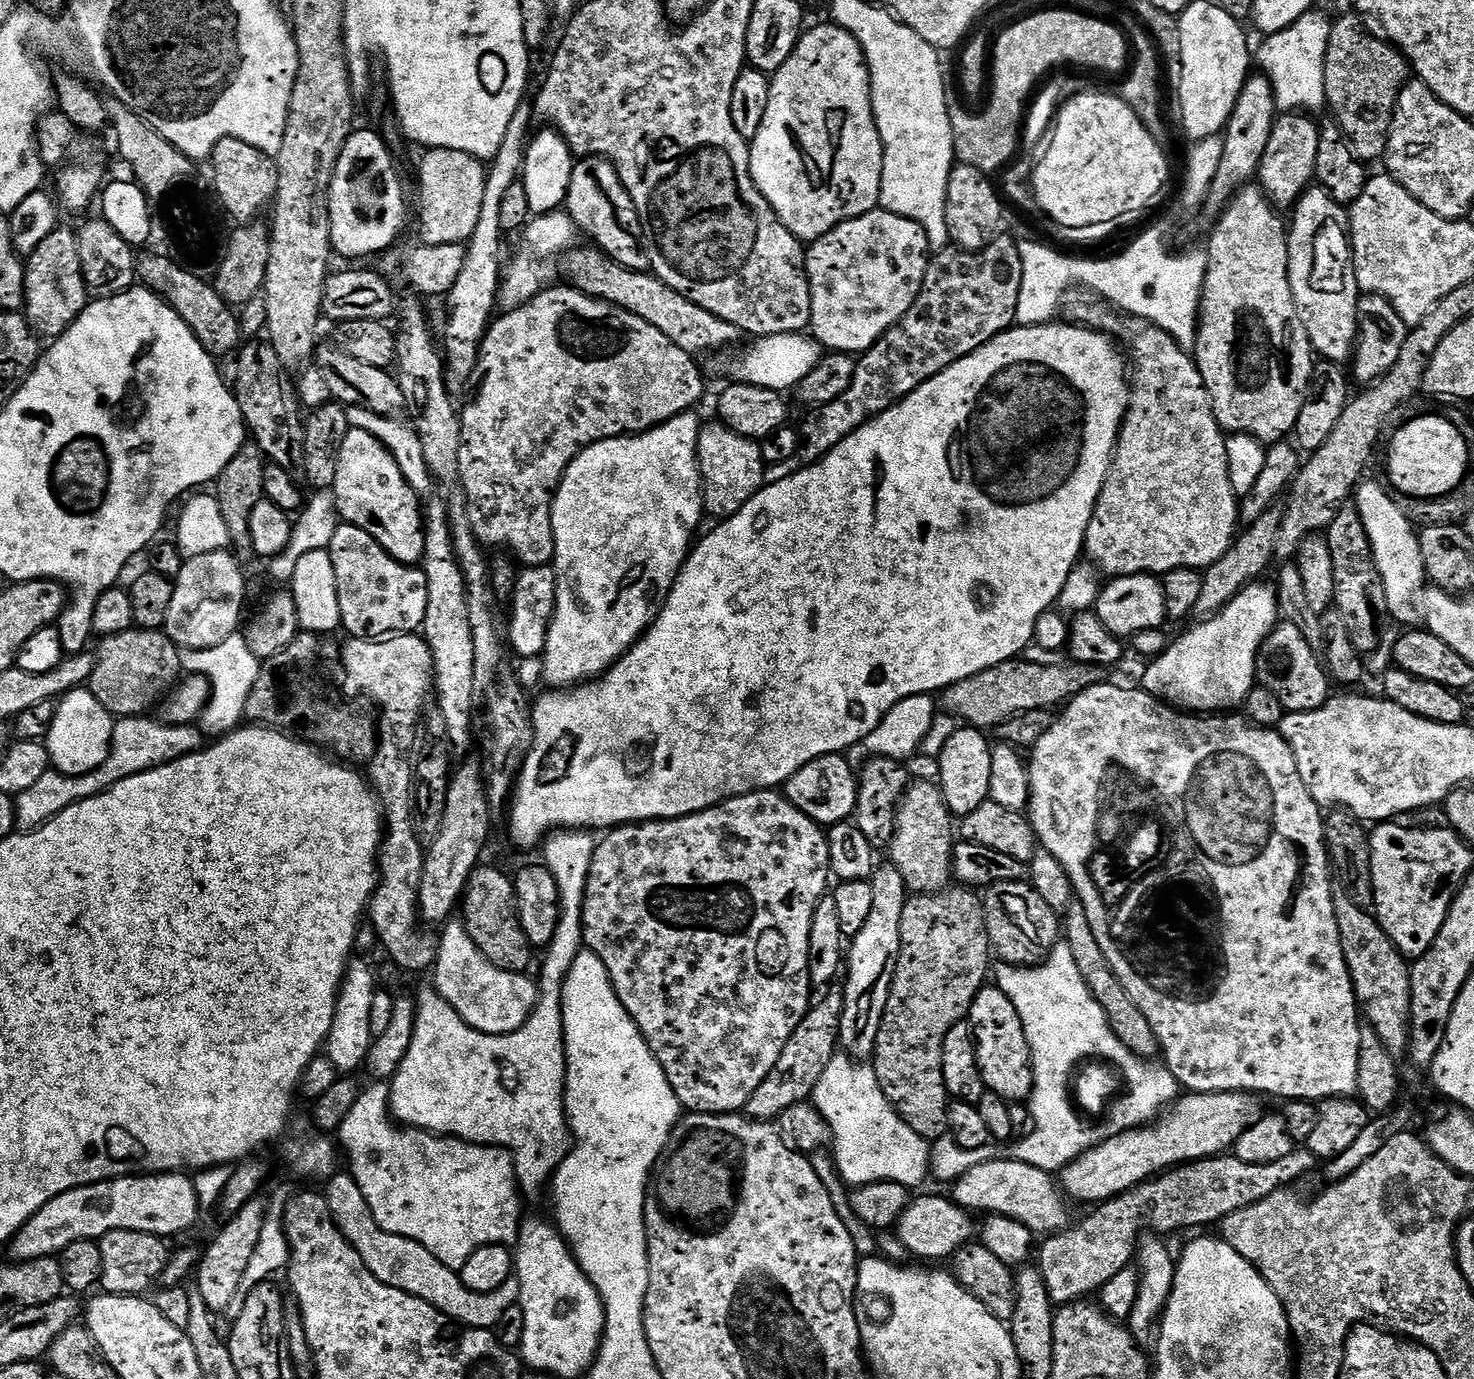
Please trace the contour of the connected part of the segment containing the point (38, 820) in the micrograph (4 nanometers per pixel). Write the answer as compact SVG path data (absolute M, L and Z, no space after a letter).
M151 715L125 716L115 721L112 730L112 749L102 762L102 766L93 772L81 776L67 776L61 772L50 770L30 786L30 790L22 790L22 794L15 797L16 827L20 832L35 832L43 828L47 820L52 820L62 810L82 802L86 798L94 798L102 794L110 786L130 778L134 774L142 774L160 764L169 764L192 752L198 752L205 747L206 737L195 723L165 724L163 719L151 720Z

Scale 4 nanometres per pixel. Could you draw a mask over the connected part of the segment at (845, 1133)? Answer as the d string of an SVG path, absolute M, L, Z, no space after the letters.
M847 1054L835 1055L810 1100L826 1118L836 1170L846 1185L889 1180L916 1190L924 1179L929 1179L929 1141L919 1136L903 1116L897 1114L886 1094L882 1094L876 1069L871 1063L857 1062Z

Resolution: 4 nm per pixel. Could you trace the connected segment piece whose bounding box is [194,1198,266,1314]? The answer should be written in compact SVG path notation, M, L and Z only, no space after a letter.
M257 1198L242 1206L240 1213L227 1221L228 1225L213 1238L212 1245L199 1257L194 1286L202 1294L202 1302L206 1302L214 1314L227 1313L234 1302L234 1294L238 1294L238 1286L242 1286L242 1274L246 1274L246 1266L250 1266L250 1258L254 1258L254 1249L258 1247L258 1238L262 1238L266 1215L266 1204L262 1201Z

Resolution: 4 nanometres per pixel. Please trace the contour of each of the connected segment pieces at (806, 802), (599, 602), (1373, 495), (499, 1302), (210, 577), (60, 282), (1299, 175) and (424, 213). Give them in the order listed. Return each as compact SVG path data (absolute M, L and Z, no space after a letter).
M833 754L820 756L802 766L782 786L782 794L802 814L806 814L816 824L831 826L843 824L853 819L858 798L858 772L847 755Z
M695 411L683 412L667 420L656 428L645 432L637 432L635 436L615 436L597 444L584 448L574 458L574 462L566 470L559 490L552 499L552 525L554 526L554 546L556 547L556 613L546 638L544 647L544 679L545 685L556 690L564 690L569 686L595 681L604 675L613 664L619 662L633 646L639 642L644 632L660 617L660 611L668 597L668 591L674 586L680 567L688 558L697 539L700 521L706 515L704 507L704 484L700 481L700 463L696 447L702 420L696 417Z
M1361 483L1357 487L1354 493L1354 506L1362 518L1362 526L1366 528L1370 540L1372 557L1382 578L1391 619L1404 620L1411 614L1412 608L1414 612L1414 597L1426 584L1420 537L1417 529L1415 527L1412 529L1407 514L1392 501L1393 493L1380 484L1368 483Z
M347 1171L339 1172L327 1177L325 1184L328 1185L322 1188L330 1218L334 1226L338 1226L342 1238L346 1238L346 1242L358 1250L358 1258L362 1258L366 1270L370 1270L378 1282L434 1306L434 1310L466 1328L495 1329L496 1324L502 1322L502 1314L519 1305L520 1284L516 1279L502 1282L502 1286L498 1286L498 1290L490 1290L490 1294L478 1294L466 1287L457 1269L438 1262L438 1258L434 1258L426 1246L382 1230L356 1179Z
M231 551L202 554L185 559L182 570L175 576L174 598L170 602L170 614L166 614L163 631L180 648L210 648L218 646L238 632L240 615L244 612L244 572L241 561Z
M57 226L53 232L46 234L45 240L38 245L38 250L34 250L26 257L24 272L25 288L22 312L28 318L28 325L41 338L61 336L80 317L82 310L90 303L88 287L82 278L82 262L78 258L77 233L73 229L71 232L64 226Z
M1284 114L1277 119L1270 134L1270 142L1266 146L1266 154L1262 154L1258 171L1258 186L1264 191L1268 201L1277 210L1291 209L1296 201L1308 191L1316 175L1315 159L1318 156L1318 138L1320 128L1308 114Z
M429 148L420 160L421 245L464 244L478 227L486 168L475 156L462 150Z

